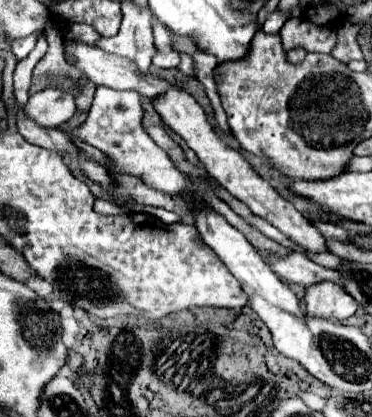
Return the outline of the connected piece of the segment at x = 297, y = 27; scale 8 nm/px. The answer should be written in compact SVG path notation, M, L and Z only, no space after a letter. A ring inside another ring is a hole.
M304 17L288 19L284 27L280 29L284 49L296 49L302 47L306 51L318 51L318 53L330 53L336 45L336 29L334 27L320 27L310 23Z

